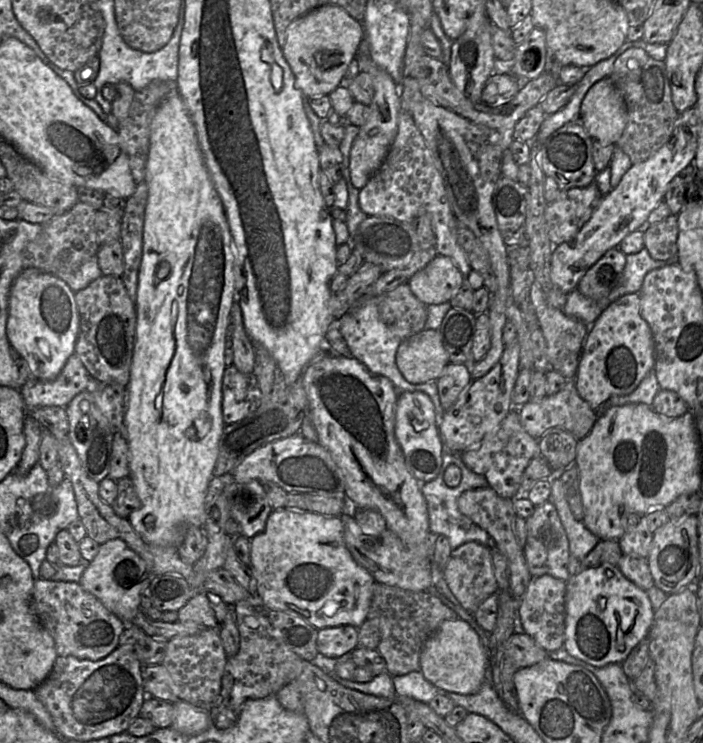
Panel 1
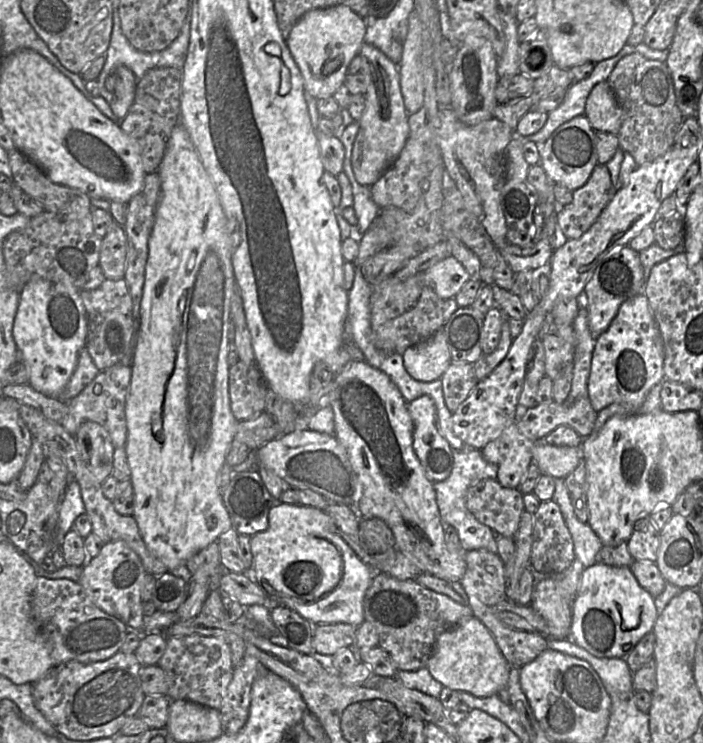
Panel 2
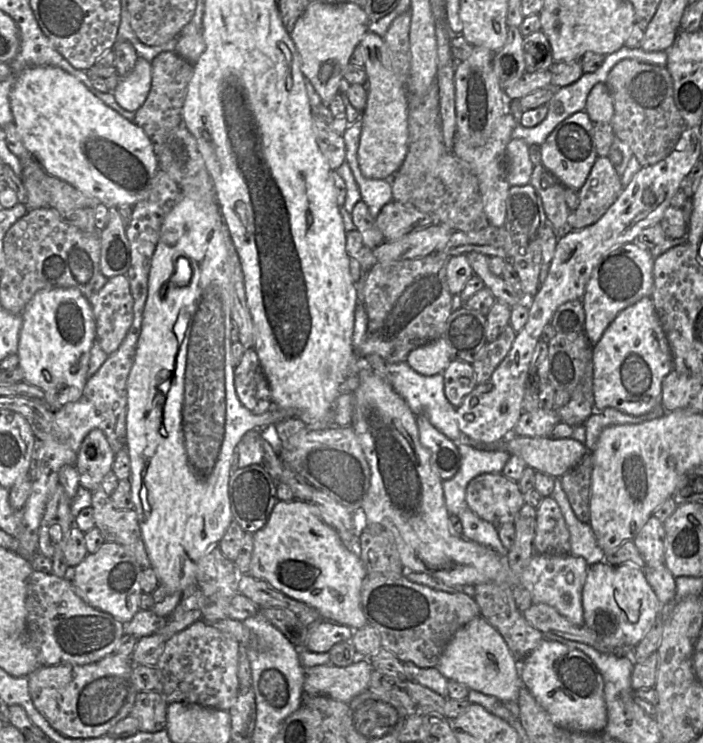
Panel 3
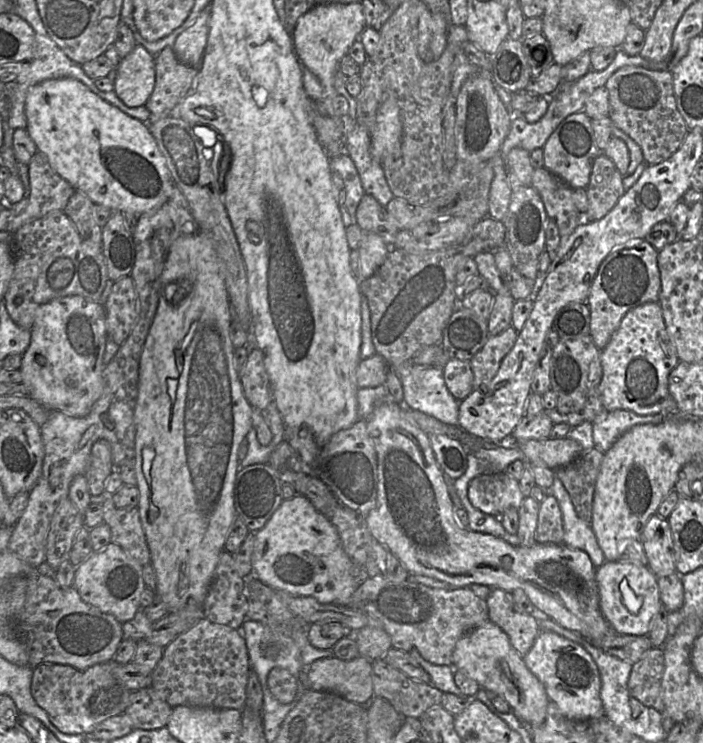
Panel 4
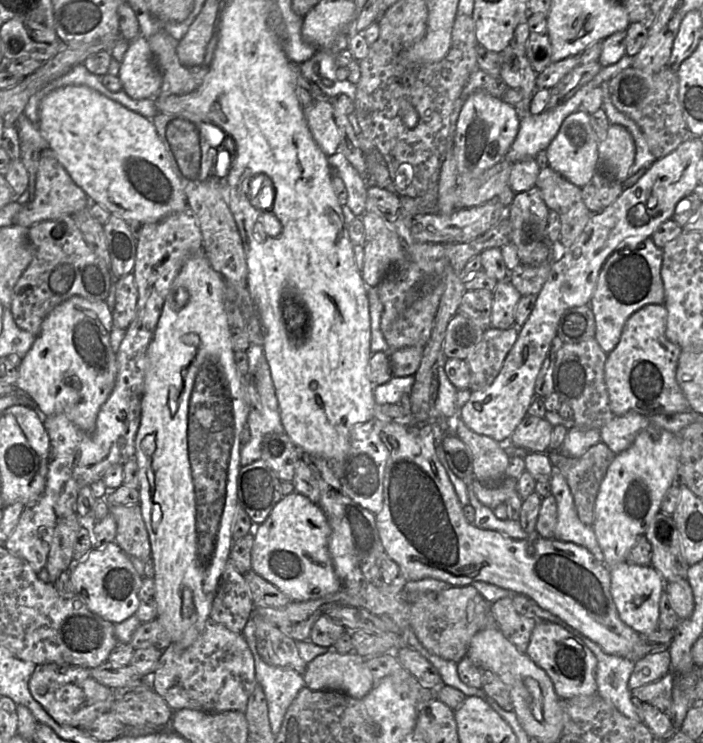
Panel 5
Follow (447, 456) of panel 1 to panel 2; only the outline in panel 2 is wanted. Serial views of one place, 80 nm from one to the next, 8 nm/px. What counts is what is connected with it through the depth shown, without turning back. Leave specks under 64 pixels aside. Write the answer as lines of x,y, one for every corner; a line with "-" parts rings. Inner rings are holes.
473,447
453,450
453,468
451,474
443,481
434,483
436,502
444,524
453,526
458,533
460,546
465,551
485,549
497,554
496,533
480,523
465,505
467,489
480,480
496,479
498,466
484,459
481,451

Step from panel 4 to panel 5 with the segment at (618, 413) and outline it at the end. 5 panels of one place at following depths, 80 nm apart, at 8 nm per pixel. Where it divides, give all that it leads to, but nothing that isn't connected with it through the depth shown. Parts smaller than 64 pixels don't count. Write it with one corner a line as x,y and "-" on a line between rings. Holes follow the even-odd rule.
637,412
615,415
600,428
601,441
618,454
632,445
639,432
648,429
661,428
655,427
648,416

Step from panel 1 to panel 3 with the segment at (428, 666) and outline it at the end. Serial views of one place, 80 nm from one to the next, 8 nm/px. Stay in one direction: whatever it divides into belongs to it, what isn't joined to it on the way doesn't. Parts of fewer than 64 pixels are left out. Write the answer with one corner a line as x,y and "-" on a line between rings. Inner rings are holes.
479,616
461,627
446,645
436,668
448,679
461,683
471,690
489,696
495,696
500,701
517,701
522,688
520,665
511,654
502,635
483,617

